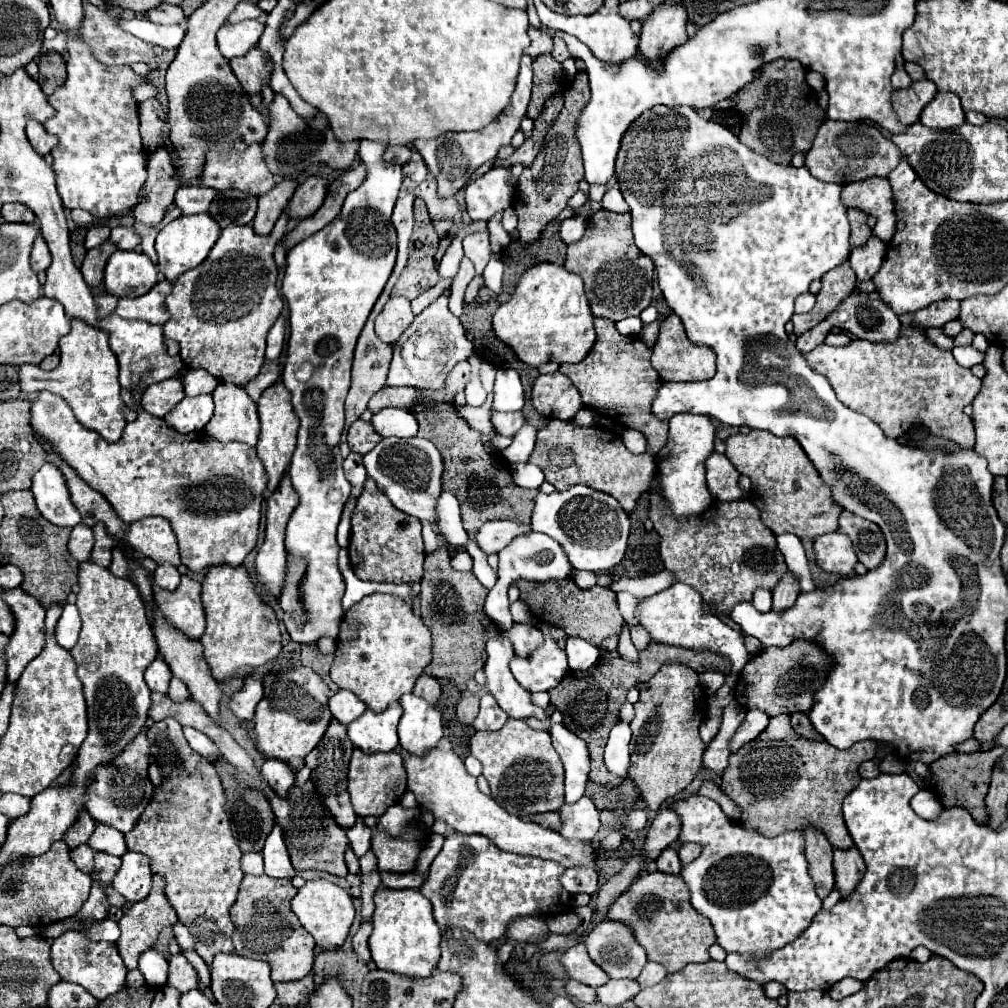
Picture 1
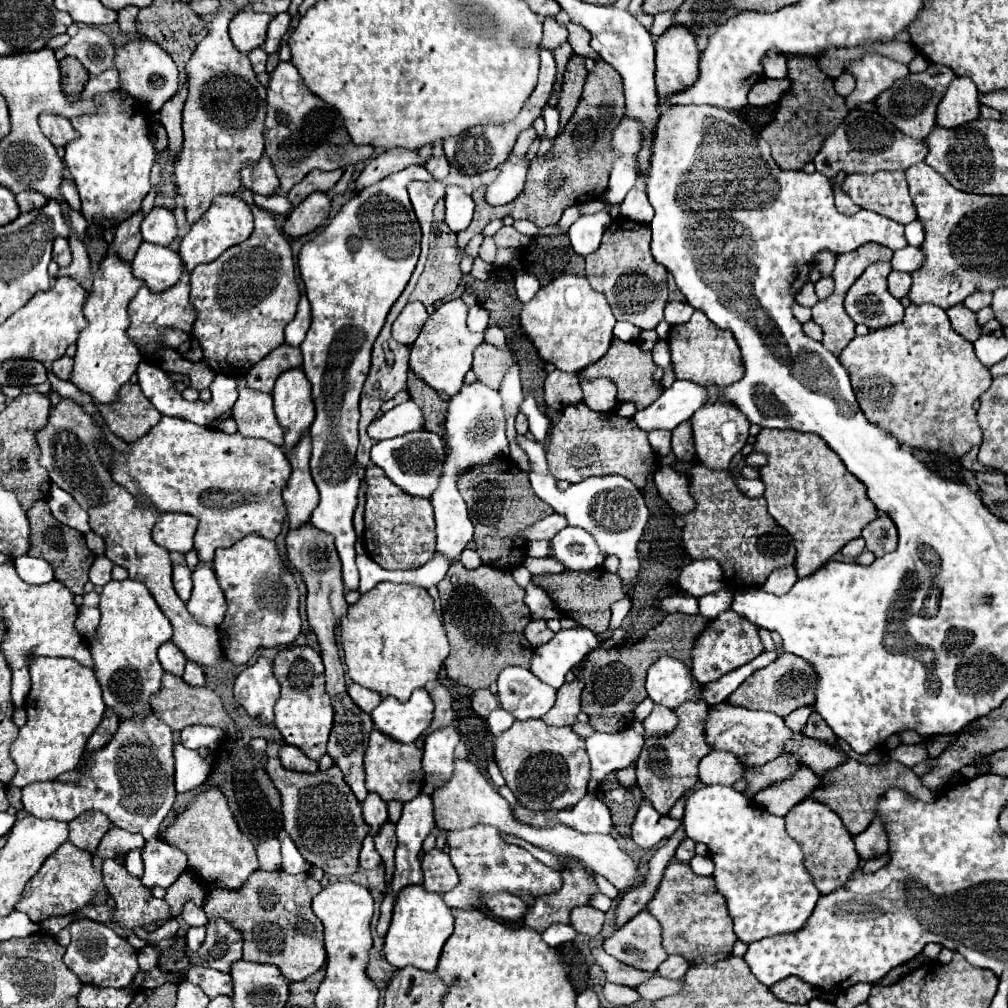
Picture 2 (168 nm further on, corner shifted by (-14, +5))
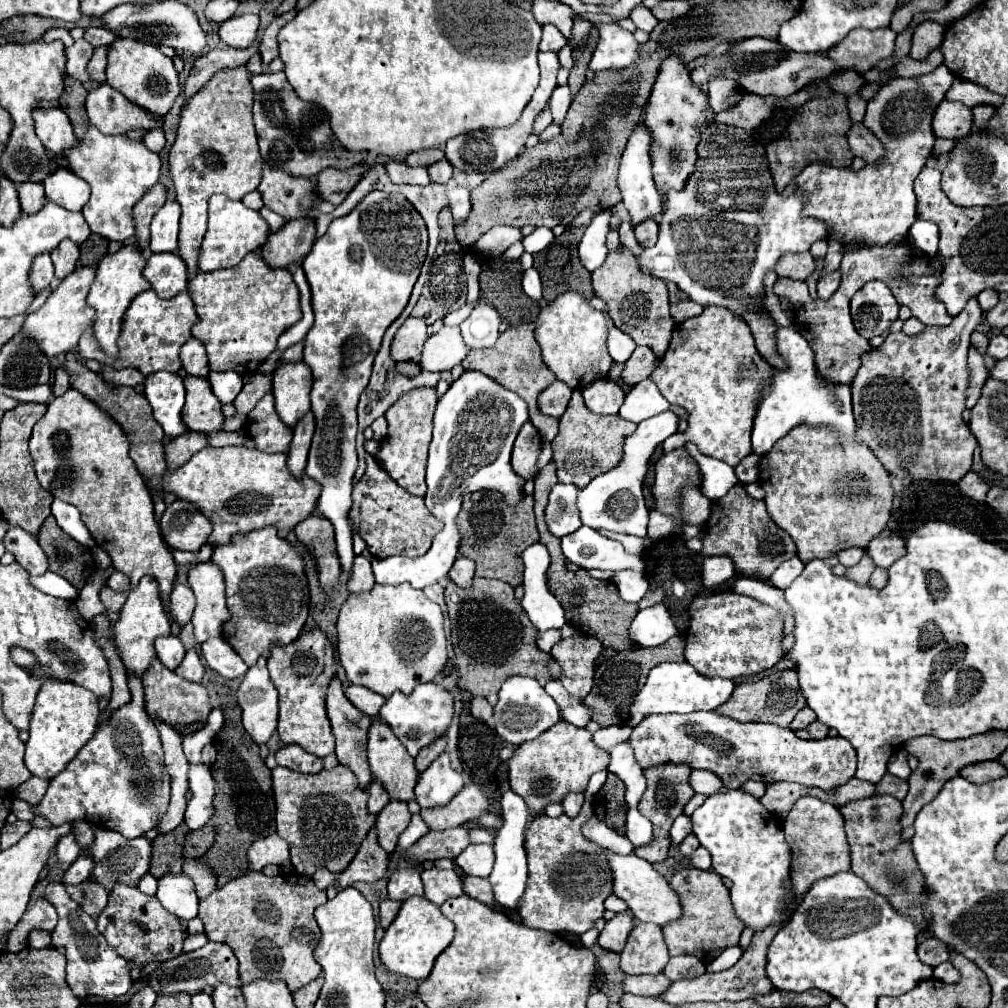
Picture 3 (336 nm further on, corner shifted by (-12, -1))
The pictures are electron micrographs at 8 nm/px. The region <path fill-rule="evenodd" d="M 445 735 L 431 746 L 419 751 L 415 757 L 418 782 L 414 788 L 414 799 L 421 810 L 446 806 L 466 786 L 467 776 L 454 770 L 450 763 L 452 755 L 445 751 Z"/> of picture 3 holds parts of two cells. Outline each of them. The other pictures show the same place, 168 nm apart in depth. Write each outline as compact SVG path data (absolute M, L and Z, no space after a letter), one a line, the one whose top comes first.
M443 735L442 738L437 739L431 746L419 751L419 755L415 757L415 767L418 771L418 775L421 775L423 771L427 770L429 765L445 751L445 745L447 745L447 738Z
M443 751L441 755L429 765L427 770L423 771L421 775L418 775L418 782L414 788L414 799L417 801L417 804L419 804L421 810L446 806L449 802L453 801L453 798L462 790L462 787L466 786L468 781L467 776L461 771L455 771L455 766L450 764L451 761L452 755L447 751Z

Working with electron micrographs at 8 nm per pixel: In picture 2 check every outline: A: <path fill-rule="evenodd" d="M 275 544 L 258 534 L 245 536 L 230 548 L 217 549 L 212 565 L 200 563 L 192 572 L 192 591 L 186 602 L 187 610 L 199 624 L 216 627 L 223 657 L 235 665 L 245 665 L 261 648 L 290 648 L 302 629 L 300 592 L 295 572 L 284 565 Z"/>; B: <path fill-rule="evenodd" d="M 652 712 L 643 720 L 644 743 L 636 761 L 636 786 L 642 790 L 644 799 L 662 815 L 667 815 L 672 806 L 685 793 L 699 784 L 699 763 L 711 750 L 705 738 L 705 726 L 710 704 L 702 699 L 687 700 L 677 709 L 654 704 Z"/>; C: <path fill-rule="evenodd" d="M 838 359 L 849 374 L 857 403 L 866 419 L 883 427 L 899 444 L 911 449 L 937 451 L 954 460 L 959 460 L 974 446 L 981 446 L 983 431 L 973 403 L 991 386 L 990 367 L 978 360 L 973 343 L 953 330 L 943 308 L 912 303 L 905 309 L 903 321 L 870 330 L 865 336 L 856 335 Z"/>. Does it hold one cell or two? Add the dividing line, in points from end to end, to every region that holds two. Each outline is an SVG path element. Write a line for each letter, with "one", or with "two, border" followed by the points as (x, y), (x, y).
A: two, border (212, 564), (214, 576), (226, 603), (222, 622), (215, 626)
B: two, border (674, 710), (677, 720), (672, 730), (665, 734), (644, 737)
C: one

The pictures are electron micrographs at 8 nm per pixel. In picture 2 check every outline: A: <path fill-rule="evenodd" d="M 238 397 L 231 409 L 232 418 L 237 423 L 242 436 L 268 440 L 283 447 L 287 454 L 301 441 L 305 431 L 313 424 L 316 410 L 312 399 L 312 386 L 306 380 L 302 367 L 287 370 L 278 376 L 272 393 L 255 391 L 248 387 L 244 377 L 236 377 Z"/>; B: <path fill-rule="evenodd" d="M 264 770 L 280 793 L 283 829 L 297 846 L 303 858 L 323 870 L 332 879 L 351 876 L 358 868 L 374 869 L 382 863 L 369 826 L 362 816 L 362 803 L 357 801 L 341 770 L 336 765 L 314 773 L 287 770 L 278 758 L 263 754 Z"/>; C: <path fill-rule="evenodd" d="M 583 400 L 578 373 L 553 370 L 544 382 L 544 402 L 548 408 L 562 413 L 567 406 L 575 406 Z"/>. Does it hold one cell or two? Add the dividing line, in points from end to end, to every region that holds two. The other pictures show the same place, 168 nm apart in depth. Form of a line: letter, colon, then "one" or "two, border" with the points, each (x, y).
A: two, border (272, 393), (273, 411), (283, 430), (282, 446)
B: two, border (370, 833), (361, 842), (358, 858), (358, 865), (360, 867)
C: one

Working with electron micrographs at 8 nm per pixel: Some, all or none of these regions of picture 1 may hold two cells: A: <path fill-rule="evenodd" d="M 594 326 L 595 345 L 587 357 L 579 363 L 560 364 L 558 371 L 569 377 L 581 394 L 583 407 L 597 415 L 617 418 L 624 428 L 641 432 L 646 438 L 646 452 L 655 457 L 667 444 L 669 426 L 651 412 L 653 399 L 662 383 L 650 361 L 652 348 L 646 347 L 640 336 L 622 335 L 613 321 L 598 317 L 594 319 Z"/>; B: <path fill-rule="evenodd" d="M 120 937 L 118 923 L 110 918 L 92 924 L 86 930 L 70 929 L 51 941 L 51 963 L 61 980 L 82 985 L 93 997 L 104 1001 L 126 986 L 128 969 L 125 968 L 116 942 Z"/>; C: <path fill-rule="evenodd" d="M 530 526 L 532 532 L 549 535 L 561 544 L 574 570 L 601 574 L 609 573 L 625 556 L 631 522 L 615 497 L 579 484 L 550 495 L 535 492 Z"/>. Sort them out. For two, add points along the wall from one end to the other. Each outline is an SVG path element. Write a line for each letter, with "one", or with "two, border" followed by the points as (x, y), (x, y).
A: one
B: two, border (84, 930), (83, 932), (92, 940), (103, 939), (115, 944)
C: one

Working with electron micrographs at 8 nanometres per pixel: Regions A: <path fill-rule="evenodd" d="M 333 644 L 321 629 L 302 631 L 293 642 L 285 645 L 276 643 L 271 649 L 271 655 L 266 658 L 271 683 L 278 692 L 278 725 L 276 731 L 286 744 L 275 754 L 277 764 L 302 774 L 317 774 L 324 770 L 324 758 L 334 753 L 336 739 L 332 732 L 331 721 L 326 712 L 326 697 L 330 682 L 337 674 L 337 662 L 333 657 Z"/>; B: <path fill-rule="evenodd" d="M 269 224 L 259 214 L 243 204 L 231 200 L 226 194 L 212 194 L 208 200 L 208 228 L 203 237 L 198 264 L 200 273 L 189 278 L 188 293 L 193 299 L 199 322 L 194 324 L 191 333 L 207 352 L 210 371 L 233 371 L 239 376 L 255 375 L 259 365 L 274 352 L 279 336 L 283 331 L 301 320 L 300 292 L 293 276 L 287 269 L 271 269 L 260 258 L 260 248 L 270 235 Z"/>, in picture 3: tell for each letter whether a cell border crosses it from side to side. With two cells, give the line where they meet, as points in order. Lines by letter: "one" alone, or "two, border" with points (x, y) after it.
A: two, border (286, 745), (296, 743), (323, 759)
B: two, border (258, 252), (256, 250), (250, 251), (235, 265), (230, 267), (200, 272)

